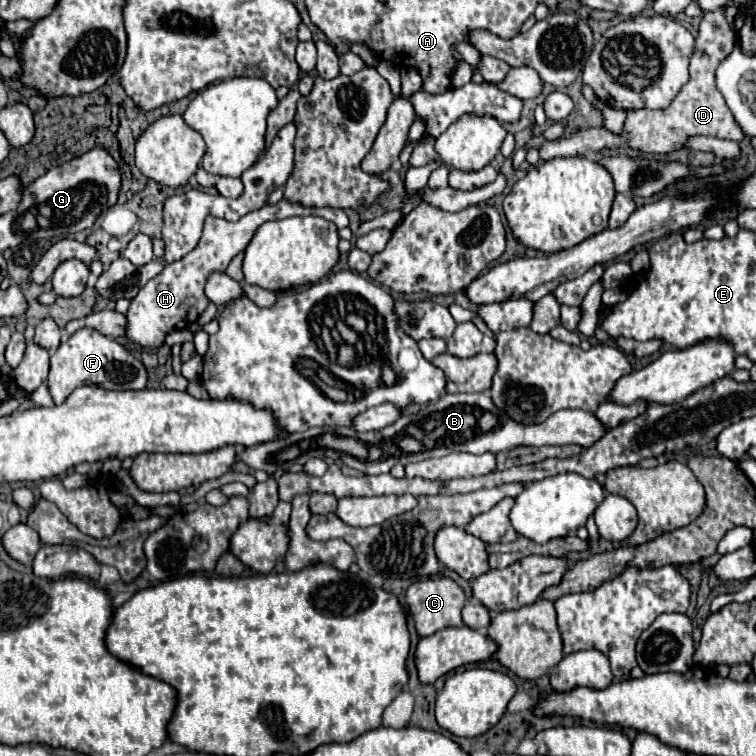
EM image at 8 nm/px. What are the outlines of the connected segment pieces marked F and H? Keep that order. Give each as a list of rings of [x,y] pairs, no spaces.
[[[80,328],[64,344],[60,344],[50,358],[48,388],[54,404],[62,404],[66,396],[70,396],[70,392],[82,384],[94,384],[106,390],[144,390],[146,368],[116,340],[100,334],[94,328]]]
[[[280,200],[278,204],[266,204],[260,210],[254,210],[246,216],[242,216],[242,220],[238,222],[228,222],[224,218],[216,218],[216,216],[208,216],[204,220],[204,228],[202,228],[202,238],[198,242],[198,246],[186,254],[182,260],[176,260],[172,264],[166,264],[164,272],[154,276],[152,280],[146,282],[146,286],[138,292],[138,296],[132,300],[130,310],[126,312],[128,318],[128,338],[140,346],[146,348],[160,348],[164,344],[164,338],[168,332],[172,330],[182,330],[188,324],[196,322],[198,316],[204,312],[204,308],[208,306],[206,294],[204,294],[204,282],[212,272],[224,272],[230,264],[230,260],[242,252],[248,242],[254,238],[256,230],[270,220],[280,220],[280,218],[288,218],[288,216],[322,216],[330,222],[334,222],[338,228],[348,226],[348,216],[344,210],[340,208],[314,208],[314,206],[302,206],[298,202],[290,202],[290,200]]]

